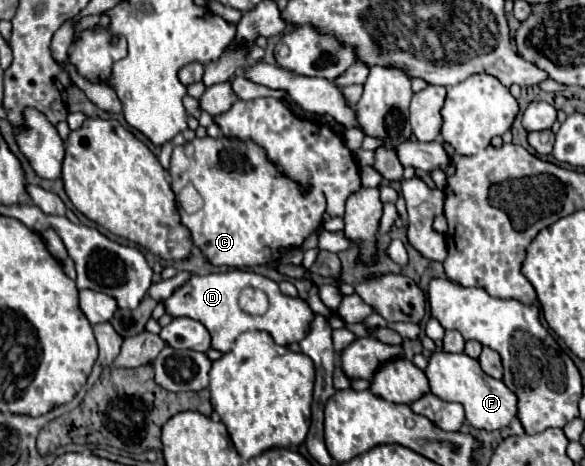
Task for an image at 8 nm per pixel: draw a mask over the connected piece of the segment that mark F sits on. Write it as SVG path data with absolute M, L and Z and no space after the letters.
M434 352L424 370L428 378L430 392L446 402L458 402L464 406L466 422L474 428L482 430L500 430L516 418L516 396L504 386L502 380L496 380L480 368L478 360L468 354L450 354L450 352Z

